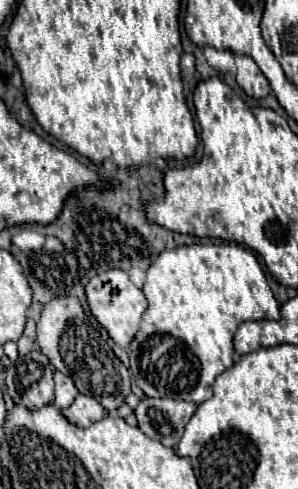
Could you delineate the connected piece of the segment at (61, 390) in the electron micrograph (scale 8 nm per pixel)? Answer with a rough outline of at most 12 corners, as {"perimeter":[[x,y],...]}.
{"perimeter":[[54,371],[54,405],[66,409],[78,395],[74,381]]}

